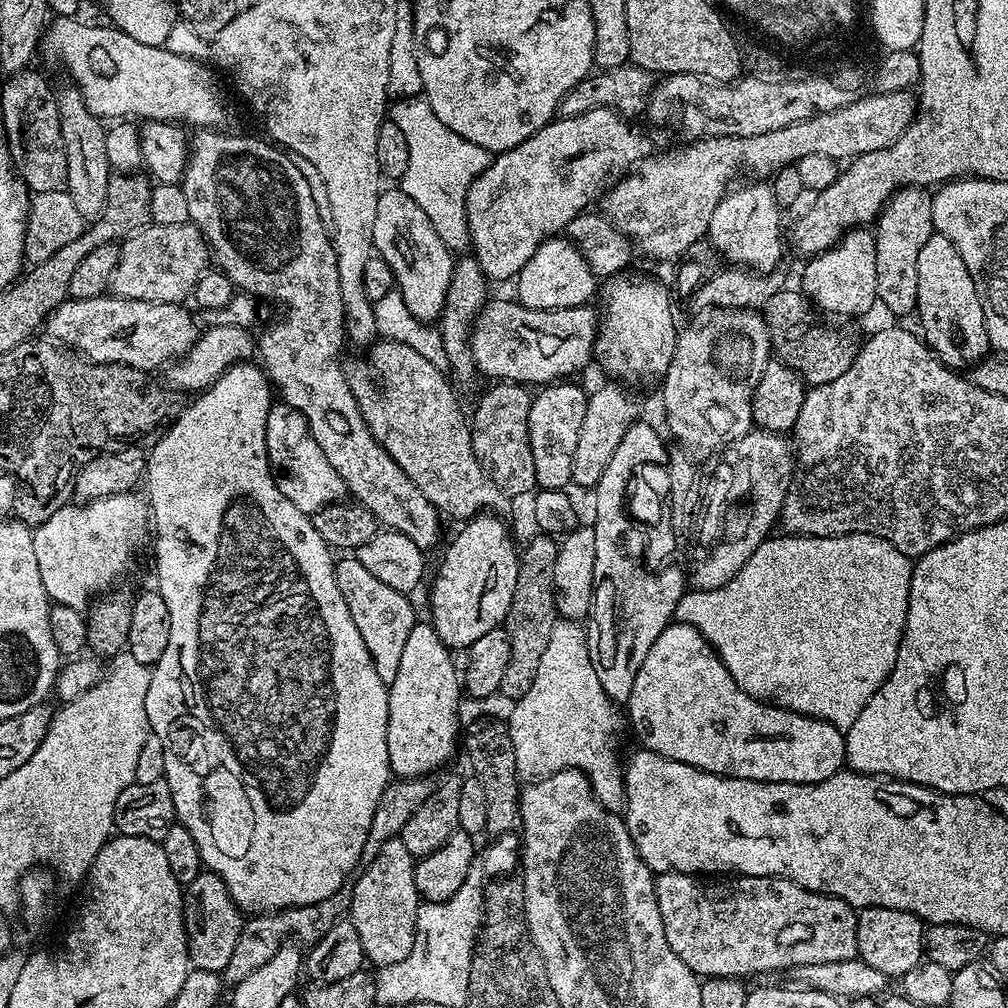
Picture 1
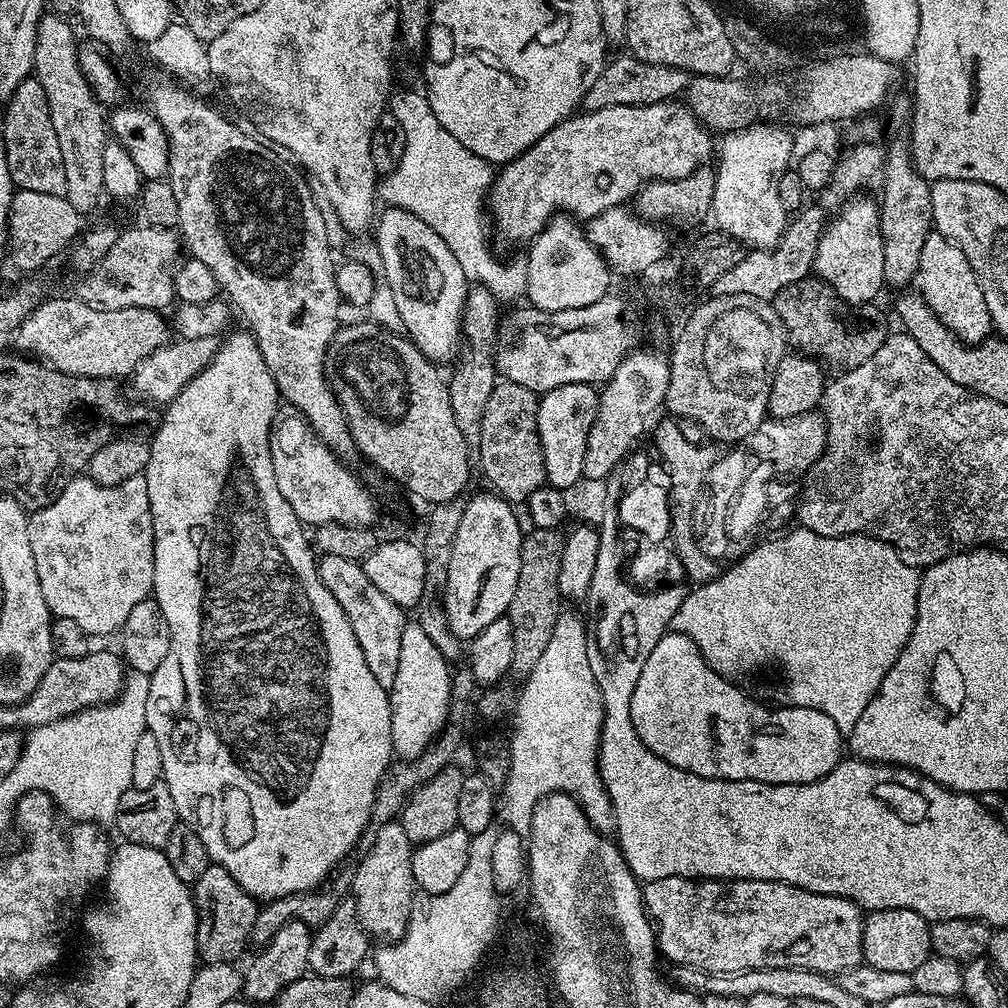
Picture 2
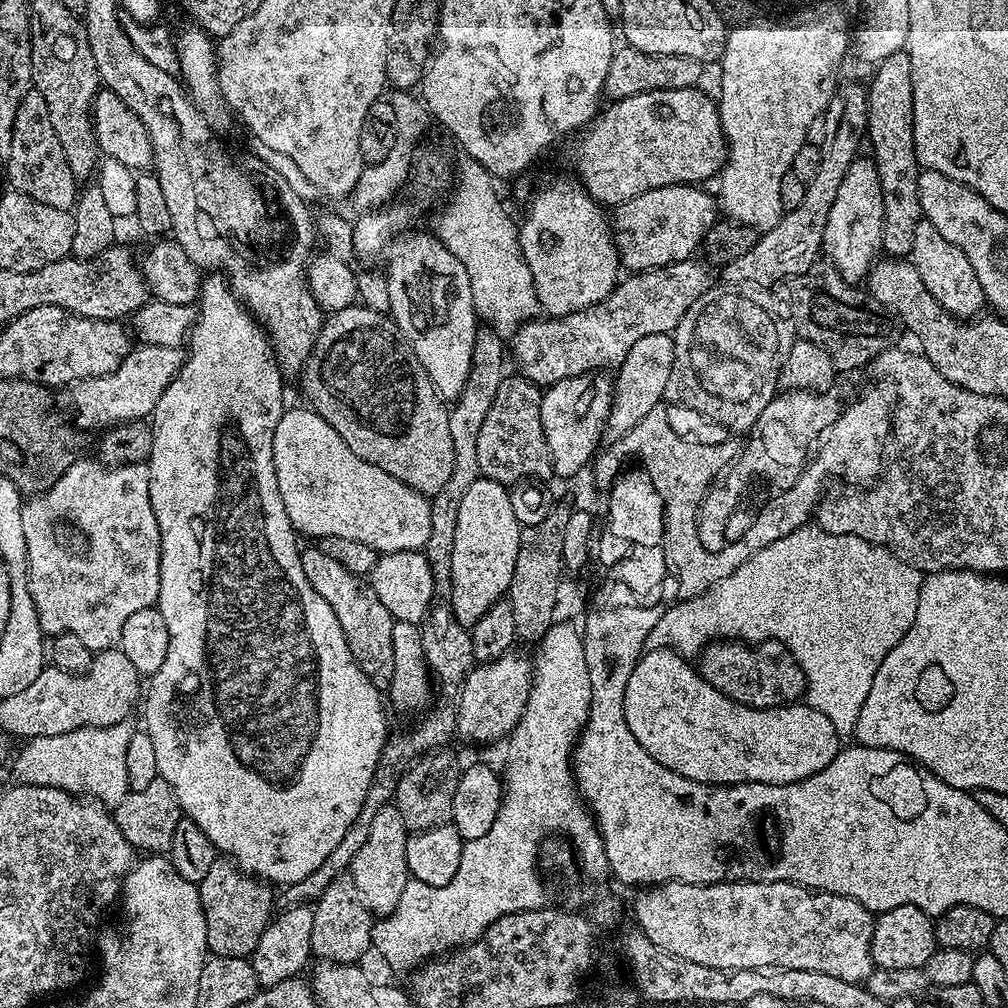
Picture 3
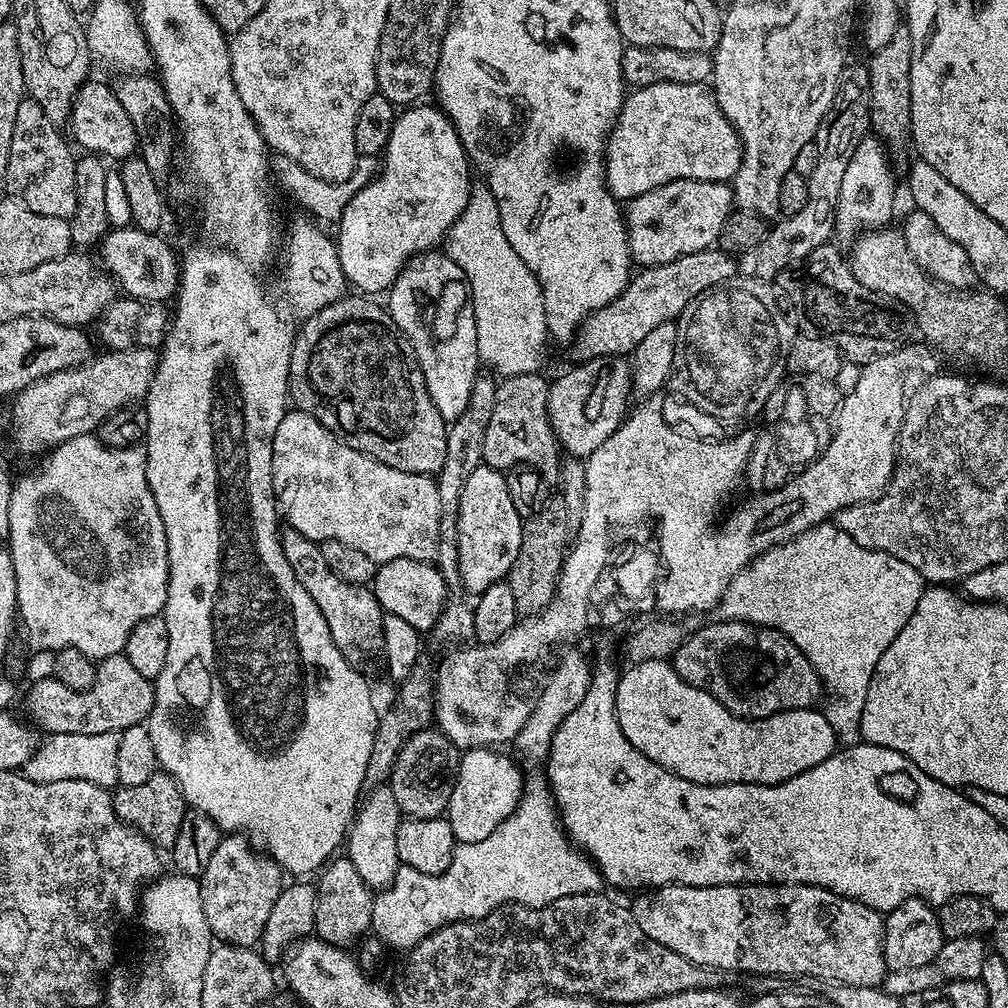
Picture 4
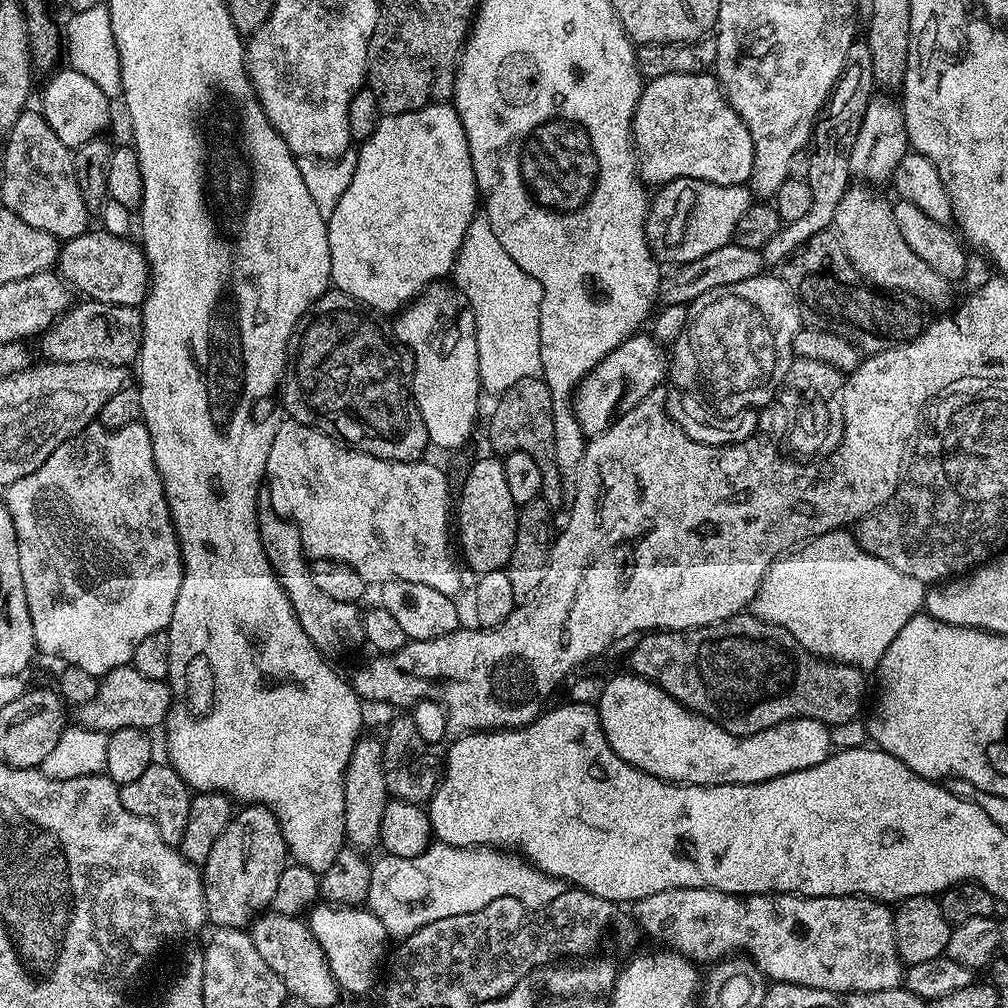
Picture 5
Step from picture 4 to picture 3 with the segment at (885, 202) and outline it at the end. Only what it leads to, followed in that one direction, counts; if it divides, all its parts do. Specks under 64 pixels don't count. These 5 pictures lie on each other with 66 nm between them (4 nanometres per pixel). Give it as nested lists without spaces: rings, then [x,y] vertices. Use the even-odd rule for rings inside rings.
[[[857,158],[848,167],[842,178],[842,186],[838,186],[838,194],[834,197],[834,206],[830,206],[830,218],[826,218],[826,234],[824,235],[823,255],[845,280],[860,282],[867,277],[872,265],[876,263],[882,252],[884,242],[884,207],[882,206],[882,182],[875,163],[868,158]]]

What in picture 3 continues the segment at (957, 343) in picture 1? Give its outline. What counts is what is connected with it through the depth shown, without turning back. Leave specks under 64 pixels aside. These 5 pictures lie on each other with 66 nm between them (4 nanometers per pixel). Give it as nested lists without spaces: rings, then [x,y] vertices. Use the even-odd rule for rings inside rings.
[[[921,219],[918,230],[914,232],[910,262],[918,270],[926,290],[930,290],[930,294],[934,294],[938,303],[952,316],[958,317],[959,320],[970,320],[985,311],[982,282],[978,282],[978,274],[974,274],[970,258],[966,258],[966,254],[962,254],[962,250],[954,246],[954,242],[946,242],[946,238],[938,234],[938,230],[929,220]]]

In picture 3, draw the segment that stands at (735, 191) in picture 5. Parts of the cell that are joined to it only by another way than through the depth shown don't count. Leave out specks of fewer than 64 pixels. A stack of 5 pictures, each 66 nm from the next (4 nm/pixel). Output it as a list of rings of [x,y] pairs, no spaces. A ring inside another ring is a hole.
[[[695,184],[662,186],[646,190],[646,194],[638,194],[611,209],[612,240],[621,265],[629,273],[649,272],[652,268],[682,262],[703,245],[705,234],[718,219],[717,197],[704,188],[707,187]]]

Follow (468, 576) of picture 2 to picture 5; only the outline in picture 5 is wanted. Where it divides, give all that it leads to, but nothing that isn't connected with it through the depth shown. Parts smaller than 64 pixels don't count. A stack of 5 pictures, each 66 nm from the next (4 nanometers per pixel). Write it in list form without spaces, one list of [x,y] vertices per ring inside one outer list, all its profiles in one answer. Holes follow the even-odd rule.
[[[487,455],[469,466],[460,488],[460,501],[454,504],[454,520],[460,523],[460,548],[464,551],[465,562],[476,574],[507,569],[516,537],[518,505],[510,498],[504,461]]]

